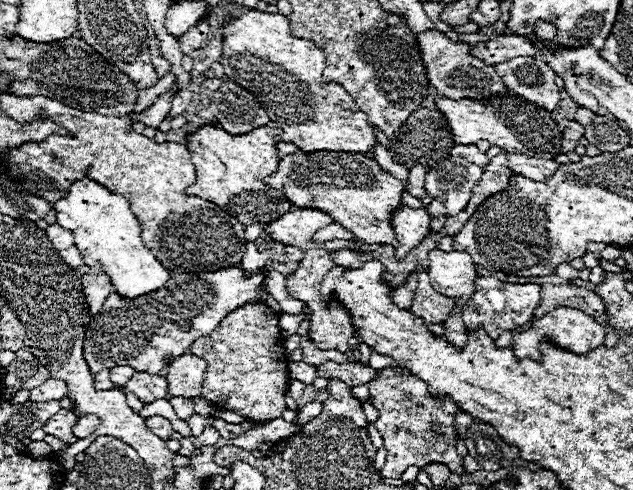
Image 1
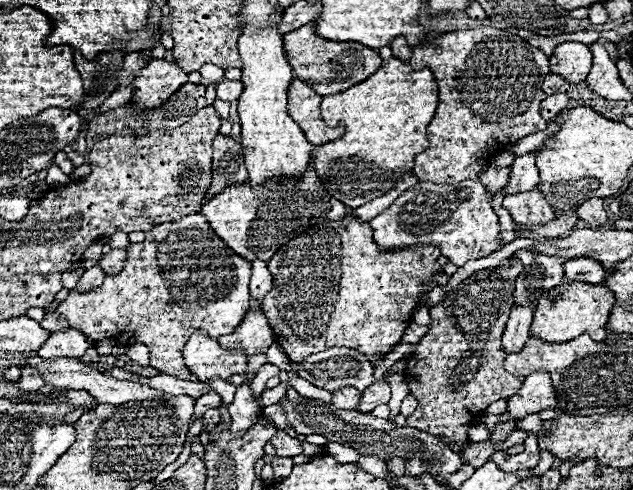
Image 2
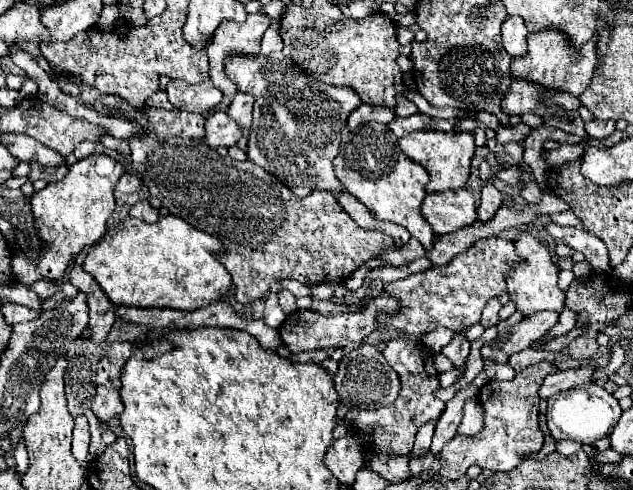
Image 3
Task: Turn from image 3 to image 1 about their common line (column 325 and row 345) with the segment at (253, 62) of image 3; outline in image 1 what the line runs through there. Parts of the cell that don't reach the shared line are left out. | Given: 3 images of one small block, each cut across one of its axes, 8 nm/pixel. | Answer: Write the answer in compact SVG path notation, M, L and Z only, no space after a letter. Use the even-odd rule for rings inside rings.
M240 266L210 274L170 272L166 286L156 292L132 300L120 298L116 292L110 294L100 312L92 316L84 334L84 358L90 374L118 364L132 366L136 372L148 372L150 376L160 374L166 368L166 358L172 360L186 354L190 344L200 336L212 334L230 310L246 302L262 302L256 288L262 286L266 270L252 278L244 278Z

